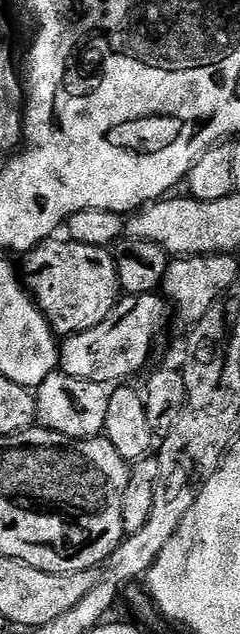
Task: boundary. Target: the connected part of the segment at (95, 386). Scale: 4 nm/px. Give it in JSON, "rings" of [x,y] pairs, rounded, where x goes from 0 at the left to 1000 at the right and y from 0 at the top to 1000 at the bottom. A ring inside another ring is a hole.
{"rings":[[[233,587],[188,593],[142,623],[146,656],[175,677],[217,678],[275,691],[321,694],[408,691],[442,680],[463,615],[433,604],[338,599],[321,593]]]}

